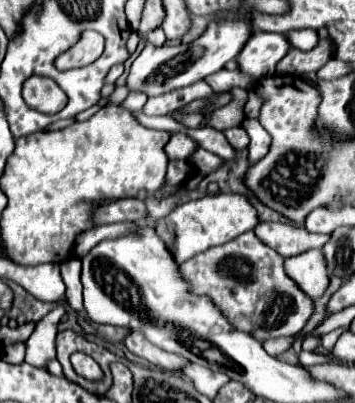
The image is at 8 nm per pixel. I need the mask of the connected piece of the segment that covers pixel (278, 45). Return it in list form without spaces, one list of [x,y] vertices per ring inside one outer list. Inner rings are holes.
[[[255,32],[237,58],[241,72],[259,80],[273,76],[279,58],[283,58],[291,48],[286,38],[279,33]]]

